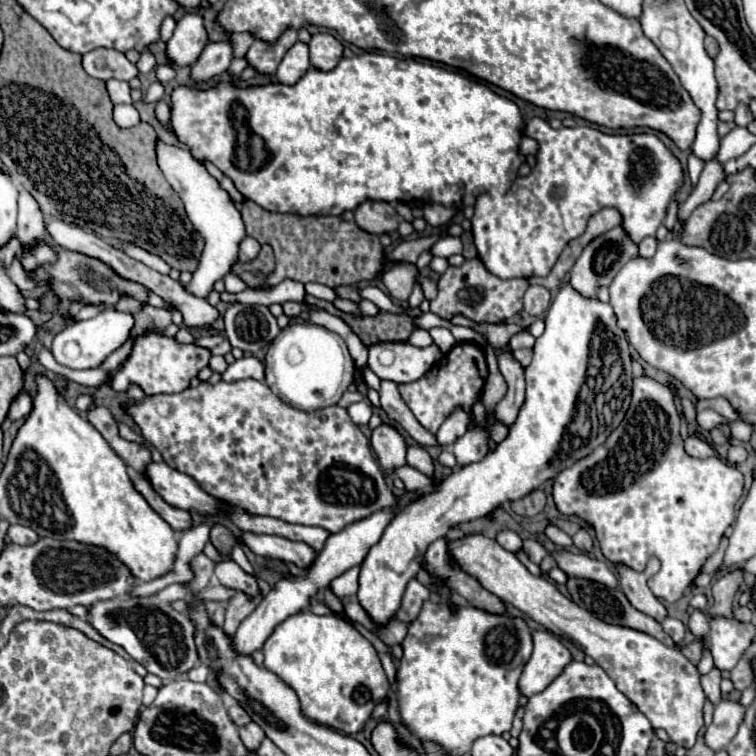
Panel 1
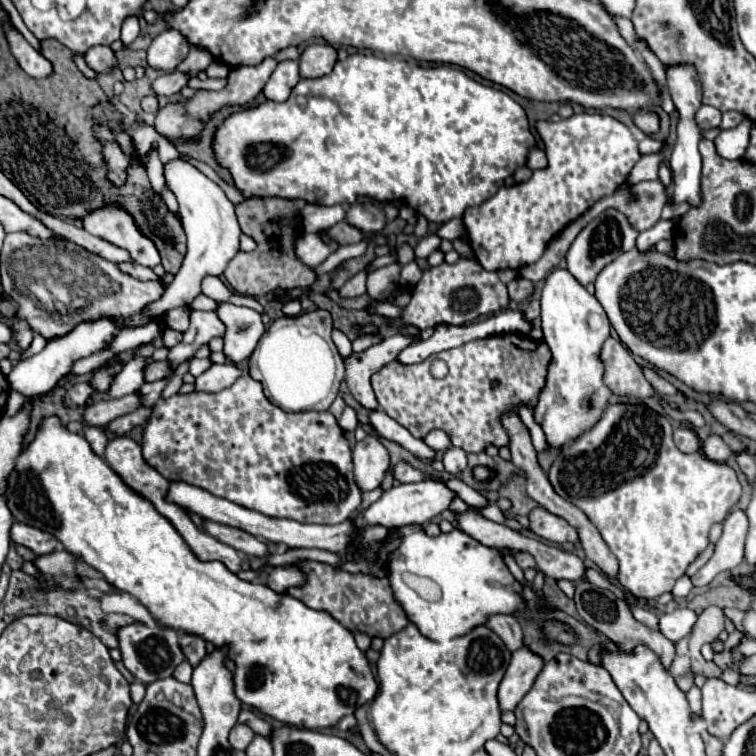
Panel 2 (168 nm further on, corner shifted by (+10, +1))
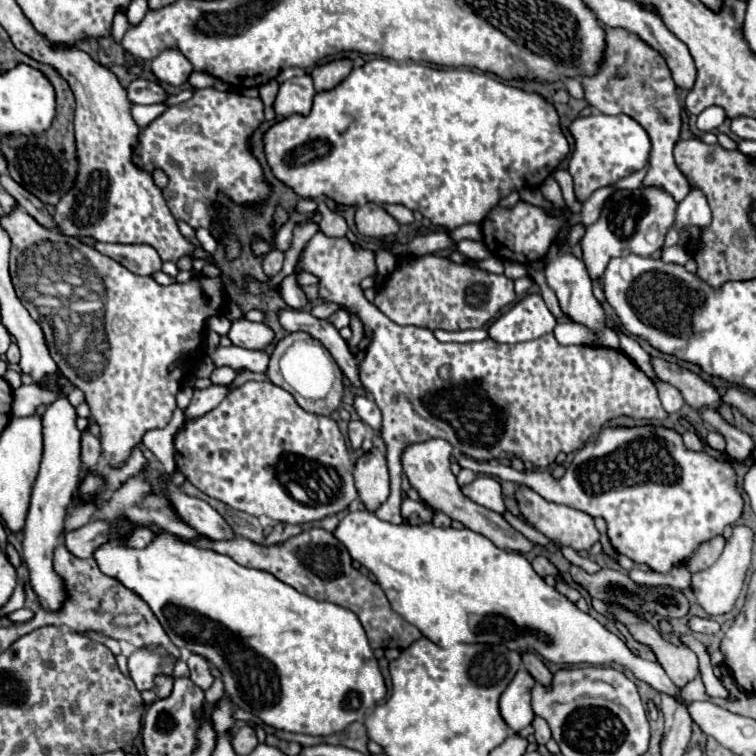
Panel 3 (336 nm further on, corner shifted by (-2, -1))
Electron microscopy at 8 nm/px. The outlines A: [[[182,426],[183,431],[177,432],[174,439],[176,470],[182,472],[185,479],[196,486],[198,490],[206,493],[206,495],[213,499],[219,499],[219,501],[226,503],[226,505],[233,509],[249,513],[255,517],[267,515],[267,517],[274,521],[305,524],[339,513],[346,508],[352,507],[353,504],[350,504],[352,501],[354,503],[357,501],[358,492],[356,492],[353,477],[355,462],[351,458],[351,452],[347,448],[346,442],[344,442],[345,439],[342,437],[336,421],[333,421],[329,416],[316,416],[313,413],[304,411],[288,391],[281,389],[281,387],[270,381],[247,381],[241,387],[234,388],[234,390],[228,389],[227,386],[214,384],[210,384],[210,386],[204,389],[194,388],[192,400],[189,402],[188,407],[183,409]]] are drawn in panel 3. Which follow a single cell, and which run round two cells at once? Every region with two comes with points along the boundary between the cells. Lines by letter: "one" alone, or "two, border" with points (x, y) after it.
A: two, border (231, 390), (209, 412), (183, 424)

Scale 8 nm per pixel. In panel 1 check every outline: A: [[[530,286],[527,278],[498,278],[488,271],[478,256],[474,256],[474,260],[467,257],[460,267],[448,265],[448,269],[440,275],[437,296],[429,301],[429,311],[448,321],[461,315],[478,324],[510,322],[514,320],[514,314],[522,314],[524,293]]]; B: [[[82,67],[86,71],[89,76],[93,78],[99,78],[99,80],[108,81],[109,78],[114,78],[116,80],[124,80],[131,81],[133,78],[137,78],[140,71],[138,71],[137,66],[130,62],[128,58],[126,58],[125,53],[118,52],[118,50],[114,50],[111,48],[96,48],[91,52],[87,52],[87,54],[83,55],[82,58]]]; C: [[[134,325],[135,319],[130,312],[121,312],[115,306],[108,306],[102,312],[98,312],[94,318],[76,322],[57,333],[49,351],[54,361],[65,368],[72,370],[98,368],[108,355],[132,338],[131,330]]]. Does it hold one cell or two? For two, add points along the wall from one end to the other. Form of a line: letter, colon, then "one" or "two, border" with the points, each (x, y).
A: one
B: one
C: one

